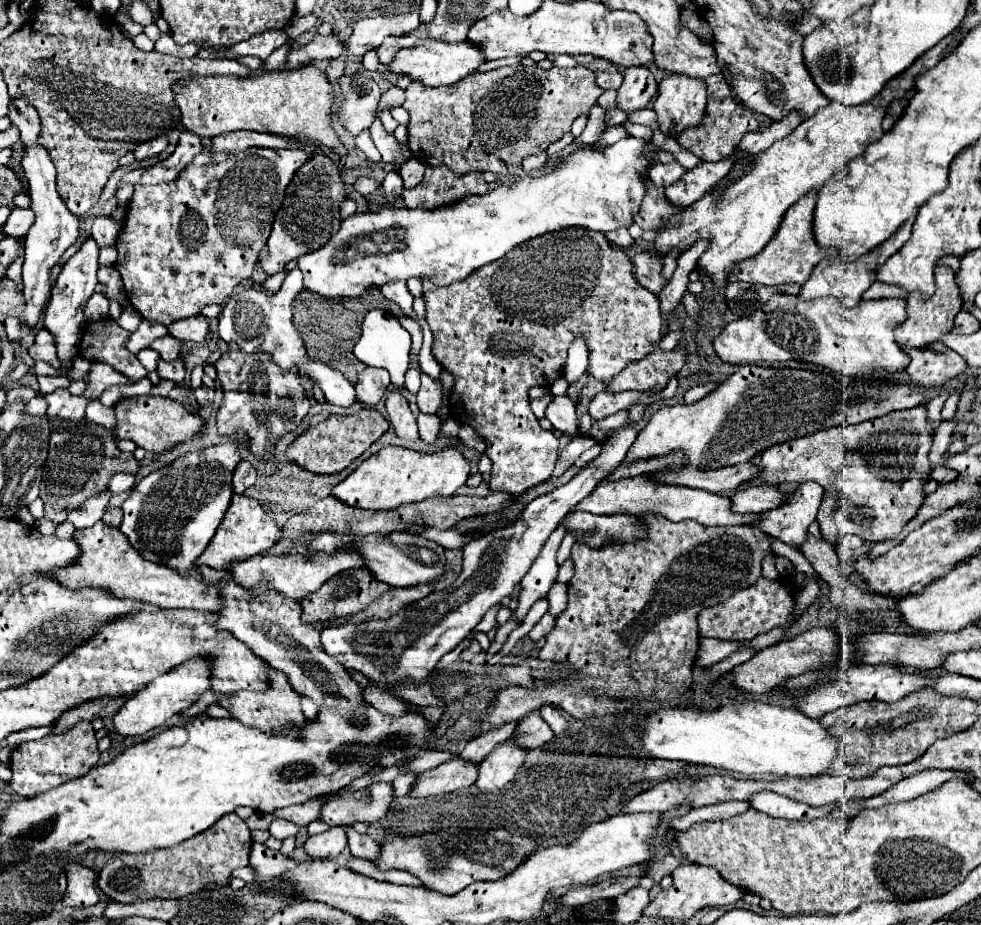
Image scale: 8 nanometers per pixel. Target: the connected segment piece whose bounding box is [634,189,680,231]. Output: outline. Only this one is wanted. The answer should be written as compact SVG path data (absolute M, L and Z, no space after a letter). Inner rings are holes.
M650 191L644 195L642 201L642 209L640 213L634 217L636 225L640 225L644 231L658 231L662 219L672 217L680 213L680 207L674 207L666 197L664 191Z

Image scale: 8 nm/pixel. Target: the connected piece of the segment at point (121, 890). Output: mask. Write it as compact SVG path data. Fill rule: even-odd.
M230 813L220 819L212 829L168 849L156 849L140 855L116 855L110 857L98 875L98 887L104 895L118 903L160 899L180 899L190 893L198 893L208 883L224 883L232 869L246 867L252 847L252 837L248 825Z

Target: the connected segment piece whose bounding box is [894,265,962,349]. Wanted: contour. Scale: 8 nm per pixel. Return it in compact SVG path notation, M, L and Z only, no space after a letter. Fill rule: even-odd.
M936 267L936 293L930 297L930 299L922 299L920 295L916 293L910 293L908 297L908 317L902 325L898 325L894 329L894 337L896 337L896 343L904 345L904 347L912 347L912 349L926 349L930 347L932 343L940 341L940 335L942 333L948 333L954 325L954 317L960 313L960 307L962 307L962 301L960 301L960 293L956 289L956 281L954 281L954 271L950 267Z

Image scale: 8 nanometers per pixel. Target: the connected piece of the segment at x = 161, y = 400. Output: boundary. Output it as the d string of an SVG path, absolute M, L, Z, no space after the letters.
M132 397L122 399L114 407L118 425L114 429L116 437L130 439L138 447L150 451L150 453L164 453L172 447L178 447L180 443L188 443L200 435L204 435L206 421L198 413L190 413L182 403L166 397Z

